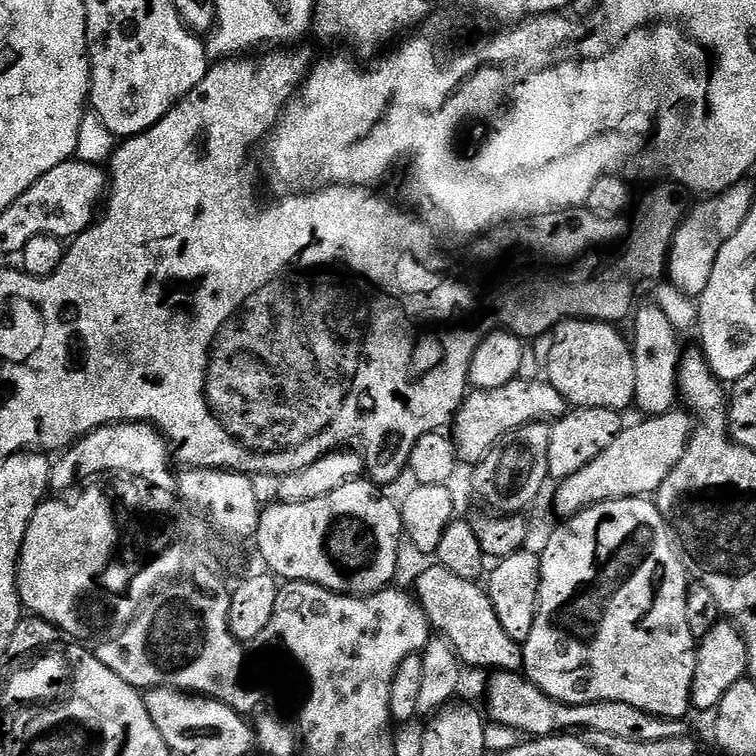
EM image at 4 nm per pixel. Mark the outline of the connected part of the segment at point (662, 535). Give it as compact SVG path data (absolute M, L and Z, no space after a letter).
M627 496L621 500L607 500L589 508L583 508L574 516L561 519L560 525L548 536L540 558L540 597L534 618L534 630L530 638L522 641L524 650L523 675L532 681L535 688L545 692L563 704L593 704L594 702L626 702L626 706L638 706L655 716L667 720L684 720L692 708L692 683L696 669L697 637L690 634L690 622L686 622L686 594L690 577L676 551L668 523L662 518L655 503L643 496Z

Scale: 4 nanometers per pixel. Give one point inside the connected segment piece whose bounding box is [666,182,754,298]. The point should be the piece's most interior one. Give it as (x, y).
(695, 248)

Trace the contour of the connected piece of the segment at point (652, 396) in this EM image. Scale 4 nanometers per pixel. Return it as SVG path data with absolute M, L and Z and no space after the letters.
M648 302L645 308L637 307L634 312L636 333L631 333L630 343L634 370L636 371L635 407L644 411L645 417L661 416L673 411L678 404L678 370L682 355L681 333L666 318L661 309Z

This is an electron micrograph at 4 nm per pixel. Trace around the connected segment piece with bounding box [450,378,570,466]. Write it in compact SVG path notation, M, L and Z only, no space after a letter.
M517 378L506 382L506 386L494 390L481 388L469 391L462 406L456 412L456 418L450 425L450 435L456 447L456 458L461 465L480 464L499 445L508 433L518 430L524 424L539 424L561 420L569 411L568 401L554 390L547 379L524 380Z

